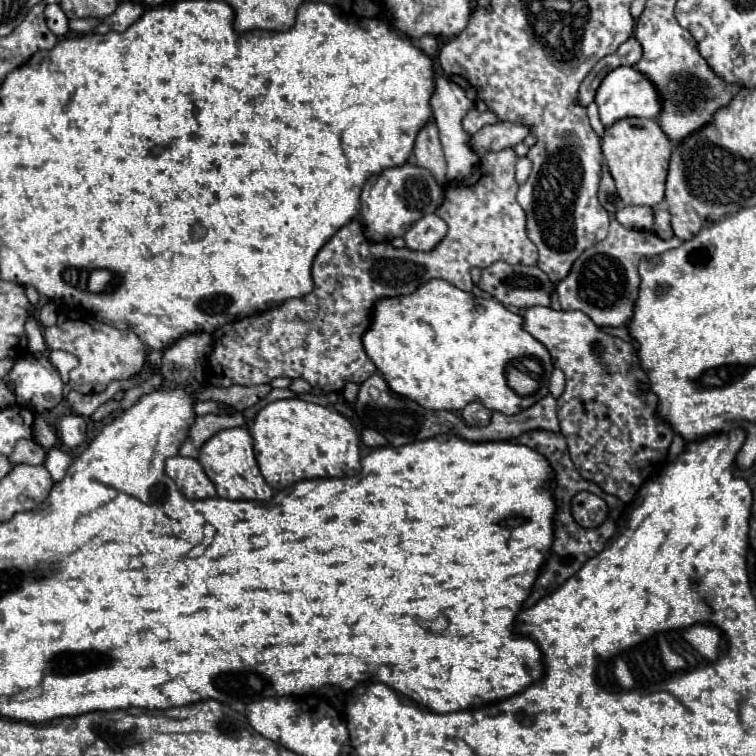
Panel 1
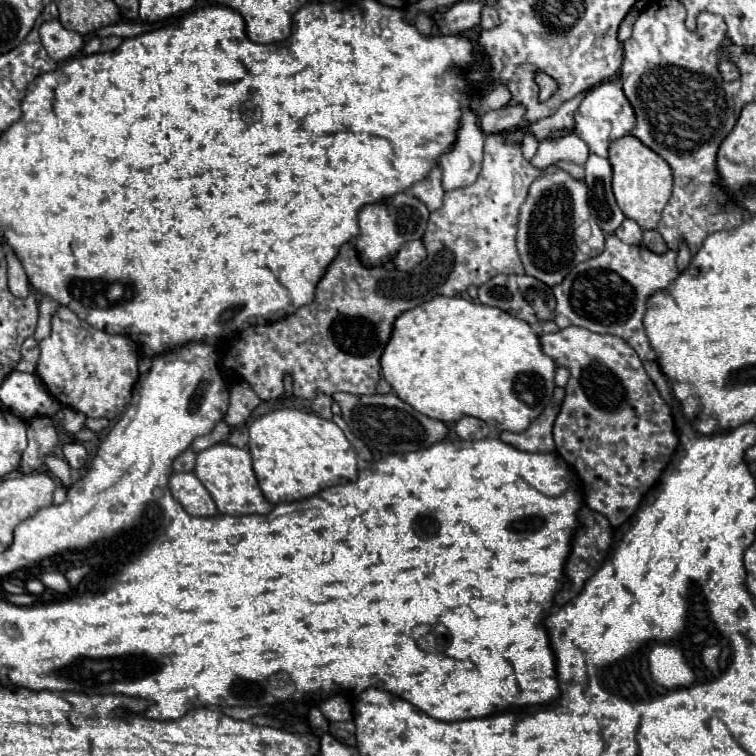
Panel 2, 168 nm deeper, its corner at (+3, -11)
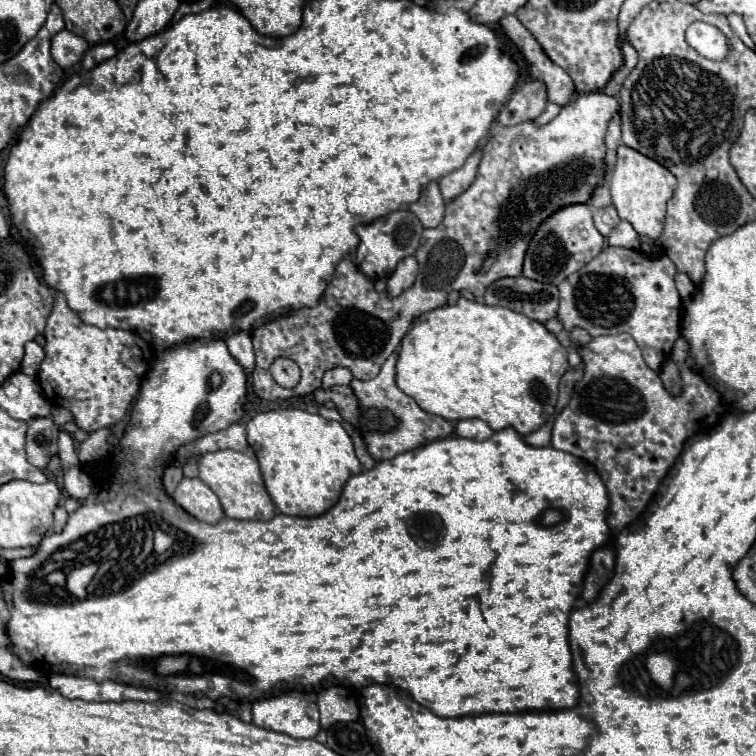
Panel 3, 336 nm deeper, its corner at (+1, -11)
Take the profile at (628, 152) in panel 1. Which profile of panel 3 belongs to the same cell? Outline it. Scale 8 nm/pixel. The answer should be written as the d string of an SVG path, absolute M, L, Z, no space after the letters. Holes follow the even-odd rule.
M621 144L617 148L617 164L609 178L609 190L611 190L611 202L619 212L621 220L631 222L631 226L651 240L657 240L663 230L665 220L665 204L671 198L673 190L677 186L675 176L657 164L655 160L647 158L645 154Z

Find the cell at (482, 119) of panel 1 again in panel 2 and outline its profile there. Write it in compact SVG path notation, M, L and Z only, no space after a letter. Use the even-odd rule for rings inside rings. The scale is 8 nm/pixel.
M509 104L499 110L491 110L481 116L481 130L485 134L497 134L497 132L511 132L517 130L521 124L525 124L525 108L521 104Z

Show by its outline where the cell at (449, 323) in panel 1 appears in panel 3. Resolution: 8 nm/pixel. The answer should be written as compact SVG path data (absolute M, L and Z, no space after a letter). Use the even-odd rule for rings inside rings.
M459 298L457 304L435 308L413 320L411 330L401 340L395 382L429 414L451 422L463 418L481 418L493 430L513 426L517 434L525 436L545 424L545 420L549 420L545 416L553 414L559 380L569 368L565 356L567 350L551 332L547 332L541 322L529 320L527 316L521 316L509 308Z

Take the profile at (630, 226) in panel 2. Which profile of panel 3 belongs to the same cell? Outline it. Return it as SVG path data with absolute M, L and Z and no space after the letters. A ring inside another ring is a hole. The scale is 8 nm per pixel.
M619 222L613 232L609 234L607 242L611 246L623 246L623 248L641 248L641 236L635 232L635 228L629 222Z

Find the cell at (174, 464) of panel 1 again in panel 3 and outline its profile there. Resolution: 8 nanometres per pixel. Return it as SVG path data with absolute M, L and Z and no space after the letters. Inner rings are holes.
M183 478L173 494L173 500L201 522L215 524L223 518L223 508L215 492L199 478Z

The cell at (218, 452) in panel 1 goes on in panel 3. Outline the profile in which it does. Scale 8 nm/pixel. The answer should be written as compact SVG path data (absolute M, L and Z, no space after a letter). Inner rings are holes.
M217 450L199 456L199 480L205 482L221 500L223 512L237 520L271 520L275 516L275 504L269 498L257 458L251 452Z

